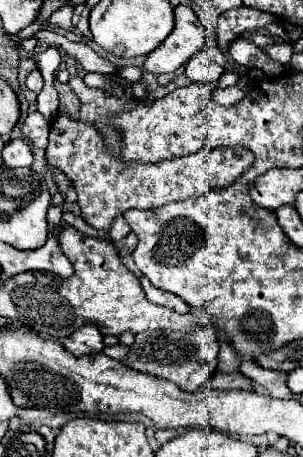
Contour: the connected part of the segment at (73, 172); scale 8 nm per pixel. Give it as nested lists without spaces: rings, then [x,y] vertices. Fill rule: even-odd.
[[[58,114],[52,122],[46,160],[62,168],[72,180],[78,192],[82,218],[94,228],[108,230],[112,220],[128,208],[152,210],[170,202],[202,196],[208,190],[220,190],[234,184],[250,168],[250,164],[254,164],[254,154],[242,146],[214,150],[202,148],[177,160],[164,160],[148,166],[132,164],[130,168],[126,168],[104,148],[97,127],[72,120],[65,114]]]

